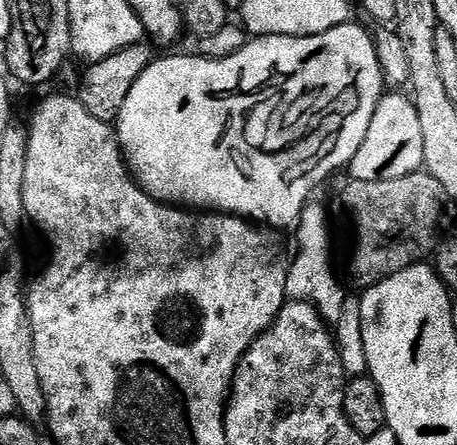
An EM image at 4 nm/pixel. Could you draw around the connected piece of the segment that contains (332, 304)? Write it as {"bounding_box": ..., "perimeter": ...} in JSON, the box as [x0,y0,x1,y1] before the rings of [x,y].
{"bounding_box":[286,203,349,325],"perimeter":[[[310,203],[301,213],[297,228],[299,241],[299,253],[290,262],[287,275],[286,298],[293,301],[311,303],[324,318],[326,324],[336,325],[343,313],[343,303],[349,299],[339,285],[338,279],[333,275],[331,263],[331,235],[329,223],[326,220],[327,213],[323,206]]]}

